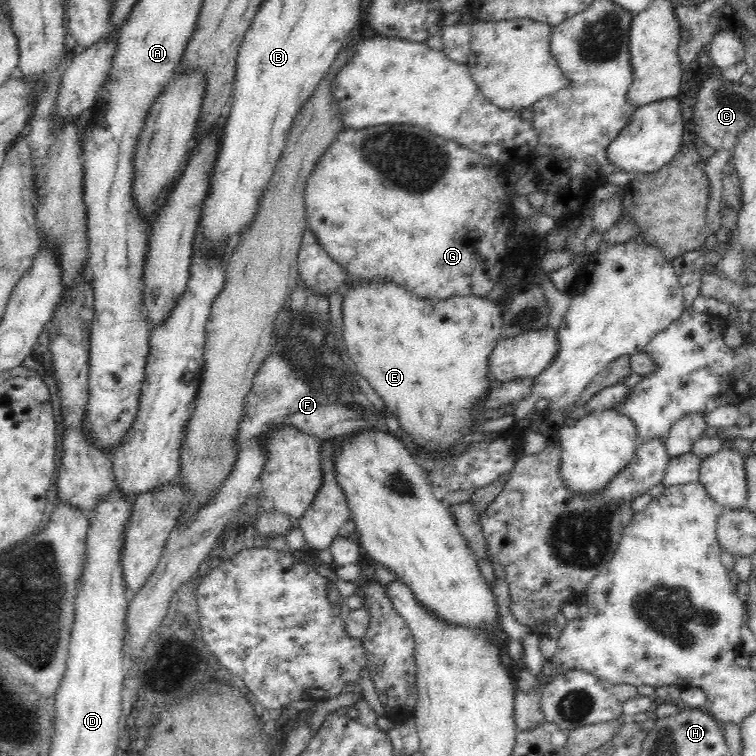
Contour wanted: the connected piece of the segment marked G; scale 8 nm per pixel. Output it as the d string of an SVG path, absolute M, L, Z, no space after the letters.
M382 124L382 126L372 126L372 128L360 130L344 128L334 136L334 142L318 158L306 180L304 207L307 228L315 234L319 240L318 243L322 245L330 258L340 265L351 278L357 278L357 280L382 278L384 281L396 282L420 298L444 300L450 296L486 297L492 287L498 283L501 272L507 264L507 240L511 237L511 228L515 226L515 218L518 216L513 212L512 207L507 205L504 187L498 181L498 174L503 172L504 167L503 163L490 160L487 156L464 148L461 144L454 144L450 140L434 136L416 126Z

